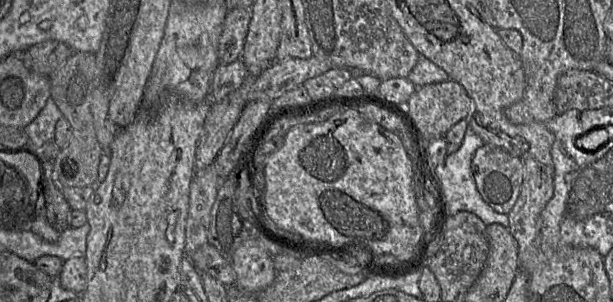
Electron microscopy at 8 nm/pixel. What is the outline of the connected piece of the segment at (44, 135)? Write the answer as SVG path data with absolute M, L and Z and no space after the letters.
M48 98L44 108L24 129L29 139L27 150L38 150L45 143L53 141L55 125L63 116L54 100Z

